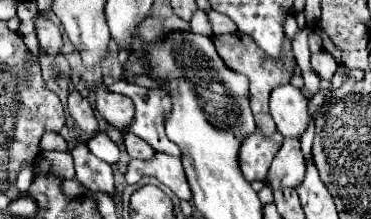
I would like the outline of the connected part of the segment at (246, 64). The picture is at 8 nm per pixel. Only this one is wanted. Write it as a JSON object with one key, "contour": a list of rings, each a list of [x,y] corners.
{"contour":[[[235,31],[229,35],[213,35],[213,45],[215,45],[219,57],[225,61],[225,65],[229,65],[229,69],[233,69],[235,73],[241,73],[249,79],[251,111],[253,111],[255,123],[265,135],[271,135],[277,127],[273,125],[273,117],[269,113],[269,93],[275,87],[289,83],[289,79],[293,77],[295,57],[291,53],[291,41],[285,37],[285,61],[273,61],[273,57],[269,57],[267,53],[261,53],[261,47],[251,37],[245,37],[245,33],[241,33],[241,31]]]}

